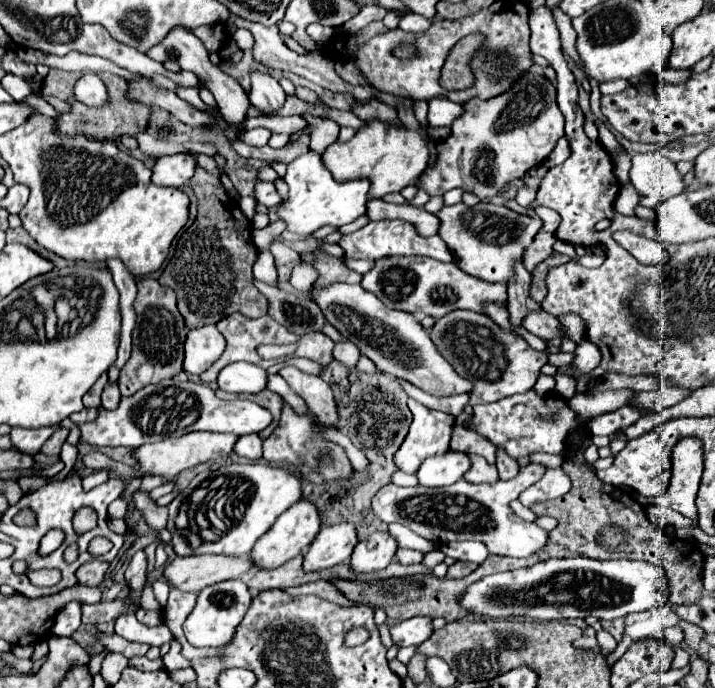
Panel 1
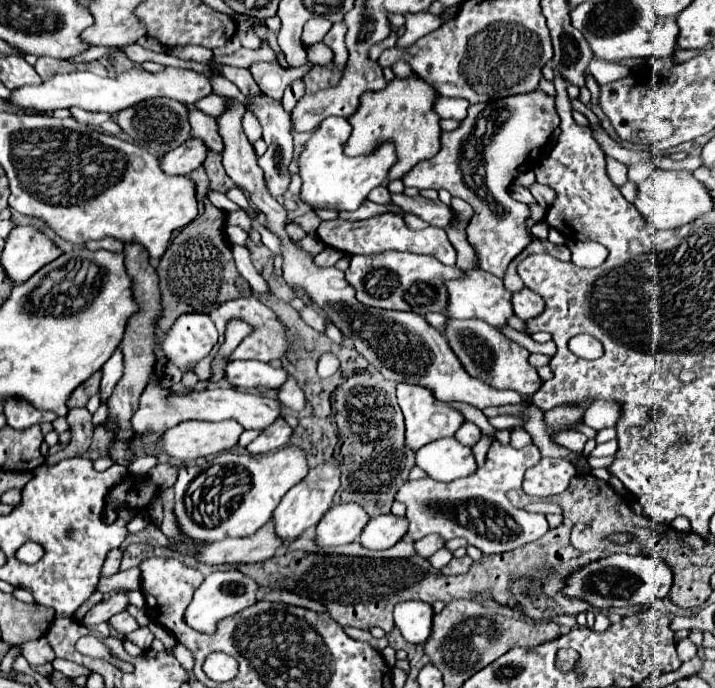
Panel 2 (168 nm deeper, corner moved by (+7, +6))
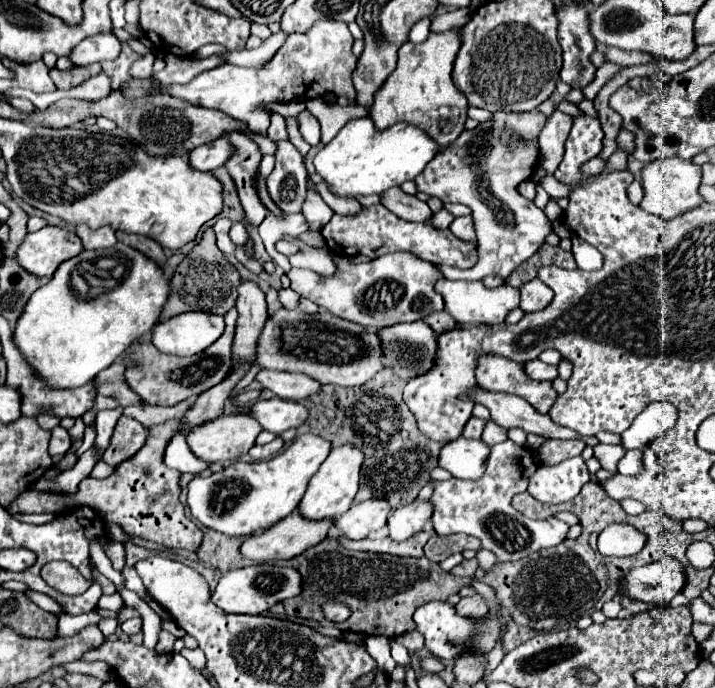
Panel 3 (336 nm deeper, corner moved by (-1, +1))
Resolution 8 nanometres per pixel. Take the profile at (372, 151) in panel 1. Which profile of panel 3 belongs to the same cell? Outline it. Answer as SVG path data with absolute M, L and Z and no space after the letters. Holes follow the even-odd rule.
M458 29L446 33L430 33L420 45L407 41L398 51L398 67L392 71L388 81L376 91L374 105L368 117L374 121L376 129L388 129L396 123L412 123L422 131L428 131L436 143L440 143L440 153L464 131L468 101L464 93L452 83L452 63L460 49Z

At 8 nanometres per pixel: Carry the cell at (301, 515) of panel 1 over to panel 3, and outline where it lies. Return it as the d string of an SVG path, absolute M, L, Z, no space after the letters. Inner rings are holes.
M342 445L332 449L328 459L320 465L320 471L308 483L308 491L304 493L304 499L300 501L298 507L300 515L304 515L304 519L310 521L322 521L322 519L336 519L342 513L346 513L358 491L358 475L362 461L364 461L362 451L352 445Z

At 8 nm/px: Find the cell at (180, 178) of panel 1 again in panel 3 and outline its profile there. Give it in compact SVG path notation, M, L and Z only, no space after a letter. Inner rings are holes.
M216 139L212 143L200 145L194 151L190 151L188 161L190 161L192 169L206 173L206 171L214 171L220 165L224 165L226 159L232 155L232 151L234 149L226 139Z

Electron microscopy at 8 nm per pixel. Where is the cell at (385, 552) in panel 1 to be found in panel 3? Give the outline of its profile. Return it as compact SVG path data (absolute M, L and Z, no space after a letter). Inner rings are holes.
M412 501L398 511L392 511L388 517L388 537L392 541L410 539L412 535L420 533L432 515L430 501Z

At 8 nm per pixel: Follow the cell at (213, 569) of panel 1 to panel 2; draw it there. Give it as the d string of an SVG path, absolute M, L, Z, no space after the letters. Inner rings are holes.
M274 520L266 522L256 534L246 538L226 538L202 548L198 560L202 564L238 564L238 562L264 562L272 558L284 540L274 530Z

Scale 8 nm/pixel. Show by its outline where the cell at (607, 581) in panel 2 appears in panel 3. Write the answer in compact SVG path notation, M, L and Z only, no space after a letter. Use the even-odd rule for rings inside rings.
M664 557L662 560L636 567L628 571L626 577L620 579L620 595L634 599L634 601L644 601L652 605L668 605L684 587L684 567L676 559Z

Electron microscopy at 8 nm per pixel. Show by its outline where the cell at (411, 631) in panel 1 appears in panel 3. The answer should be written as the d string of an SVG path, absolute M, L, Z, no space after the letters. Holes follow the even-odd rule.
M430 601L424 607L416 609L414 623L416 623L416 631L420 631L424 635L428 651L432 655L436 655L438 659L452 661L458 653L464 653L468 647L476 647L478 651L488 653L494 647L494 643L500 639L502 631L506 629L508 615L502 613L502 621L494 619L492 615L488 615L488 619L484 619L482 625L476 625L476 621L472 621L472 619L464 619L464 617L456 615L456 609L450 603L446 603L446 601Z

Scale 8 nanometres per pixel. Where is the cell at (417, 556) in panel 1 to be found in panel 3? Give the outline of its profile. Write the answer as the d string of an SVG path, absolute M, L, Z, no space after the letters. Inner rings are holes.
M434 535L430 537L430 541L426 543L424 547L424 553L430 561L444 561L448 555L454 555L454 553L460 553L464 549L474 549L478 551L480 549L480 541L470 537L470 535L448 535L448 537L440 537L440 535Z

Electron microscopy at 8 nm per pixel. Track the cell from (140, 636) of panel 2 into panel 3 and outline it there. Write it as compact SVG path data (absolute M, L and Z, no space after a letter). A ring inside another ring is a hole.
M160 631L160 635L158 635L158 643L156 643L156 651L172 651L172 645L174 645L174 641L176 641L176 637L172 635L172 633L168 633L168 631Z

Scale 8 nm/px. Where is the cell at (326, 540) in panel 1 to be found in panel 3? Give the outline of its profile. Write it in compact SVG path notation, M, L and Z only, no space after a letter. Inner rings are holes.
M370 499L358 505L352 505L334 525L342 531L348 539L364 539L368 533L386 525L390 505L384 499Z

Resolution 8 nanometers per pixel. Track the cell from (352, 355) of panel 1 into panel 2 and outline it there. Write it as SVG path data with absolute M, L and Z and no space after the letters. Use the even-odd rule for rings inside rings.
M304 306L302 310L300 310L300 318L308 324L308 326L312 326L314 330L318 330L318 332L324 332L324 316L320 314L320 312L316 312L314 308L310 308L310 306Z

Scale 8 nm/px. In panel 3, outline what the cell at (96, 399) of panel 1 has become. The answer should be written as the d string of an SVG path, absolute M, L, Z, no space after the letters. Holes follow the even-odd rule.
M122 361L112 363L112 367L108 367L99 373L94 387L96 387L96 403L92 405L92 409L88 409L82 415L86 425L90 421L94 421L96 413L102 409L112 409L116 405L126 407L130 403L140 401L140 397L124 383L124 363Z

